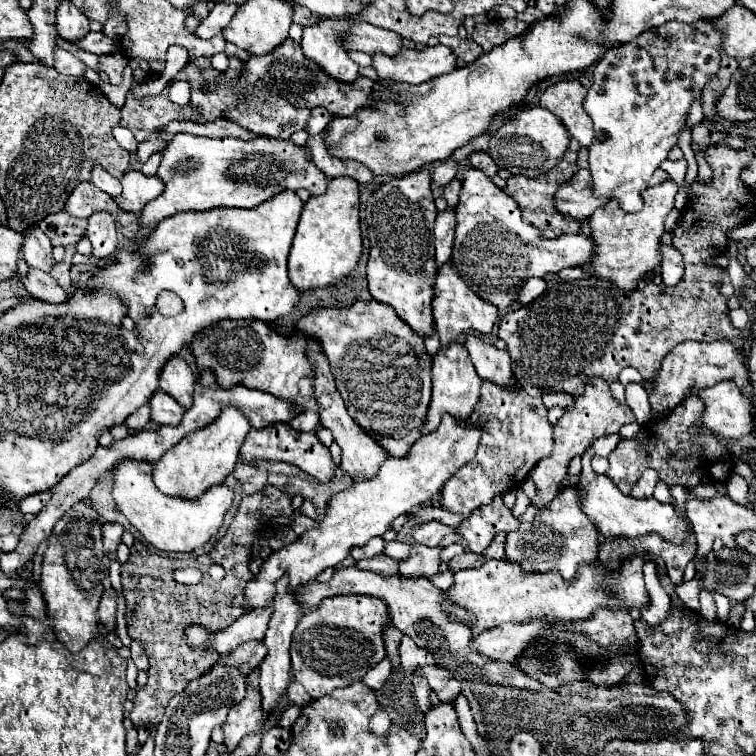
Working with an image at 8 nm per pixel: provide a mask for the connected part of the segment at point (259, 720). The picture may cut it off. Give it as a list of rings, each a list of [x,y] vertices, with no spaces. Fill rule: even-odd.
[[[257,668],[247,676],[247,694],[245,694],[245,698],[229,710],[229,716],[227,716],[225,724],[223,724],[227,750],[233,752],[243,736],[263,730],[269,716],[271,714],[261,704],[259,668]]]

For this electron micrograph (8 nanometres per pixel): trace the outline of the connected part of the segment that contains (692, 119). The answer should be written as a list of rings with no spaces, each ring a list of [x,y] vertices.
[[[698,97],[693,102],[690,108],[686,123],[689,129],[692,130],[694,126],[702,123],[703,121],[704,121],[704,115],[703,115],[703,110],[701,106],[701,97]]]

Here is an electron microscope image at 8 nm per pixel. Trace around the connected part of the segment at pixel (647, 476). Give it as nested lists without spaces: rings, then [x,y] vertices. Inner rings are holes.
[[[647,468],[647,470],[643,472],[643,476],[639,478],[639,482],[637,482],[633,488],[645,488],[645,498],[647,498],[647,496],[653,496],[653,490],[655,490],[657,482],[659,482],[657,472],[651,470],[651,468]]]

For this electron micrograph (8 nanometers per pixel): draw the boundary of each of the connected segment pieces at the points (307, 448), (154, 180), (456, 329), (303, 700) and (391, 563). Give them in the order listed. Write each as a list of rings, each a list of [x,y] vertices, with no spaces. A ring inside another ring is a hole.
[[[277,422],[275,426],[265,426],[263,430],[251,430],[247,434],[247,438],[245,438],[245,444],[239,450],[239,460],[245,462],[245,464],[249,464],[253,460],[287,462],[287,464],[293,464],[293,466],[301,468],[303,472],[311,474],[319,482],[329,482],[333,478],[333,474],[335,474],[335,464],[331,460],[331,454],[319,442],[319,438],[315,434],[293,430],[289,424],[281,424],[281,422]]]
[[[125,172],[121,176],[123,192],[115,198],[115,204],[125,212],[141,212],[147,202],[157,198],[165,186],[157,176],[145,176],[143,172]]]
[[[449,262],[439,268],[431,308],[433,308],[433,318],[435,318],[435,330],[439,334],[441,344],[449,344],[457,336],[469,330],[479,332],[479,334],[489,334],[497,320],[497,308],[483,302],[477,294],[471,294],[471,290],[467,290],[467,284],[455,274],[455,268],[449,266]]]
[[[292,681],[289,685],[287,689],[287,695],[292,703],[302,707],[311,701],[311,697],[304,687],[296,681]]]
[[[375,556],[371,560],[359,560],[355,566],[357,568],[365,568],[365,570],[371,570],[371,572],[377,572],[381,576],[399,576],[397,572],[397,560],[389,558],[389,556]]]

